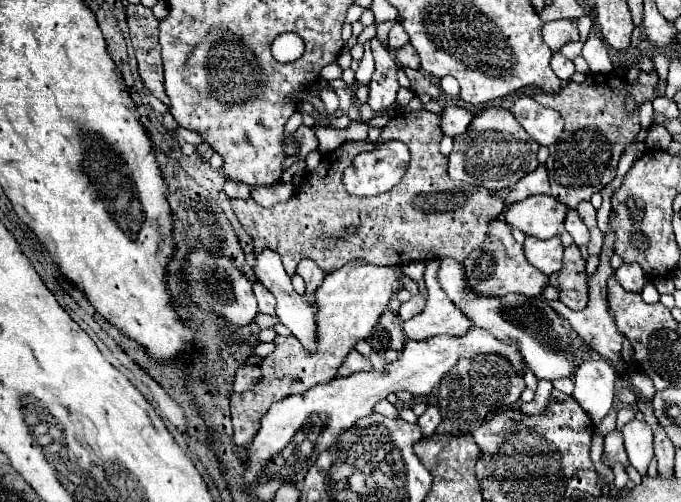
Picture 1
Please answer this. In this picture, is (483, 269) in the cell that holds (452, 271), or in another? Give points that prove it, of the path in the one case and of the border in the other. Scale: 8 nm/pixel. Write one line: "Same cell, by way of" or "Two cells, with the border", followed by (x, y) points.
Two cells, with the border (462, 263), (464, 267), (465, 281), (468, 283), (468, 288), (478, 296), (503, 298), (508, 294), (519, 294), (525, 297), (536, 297)

